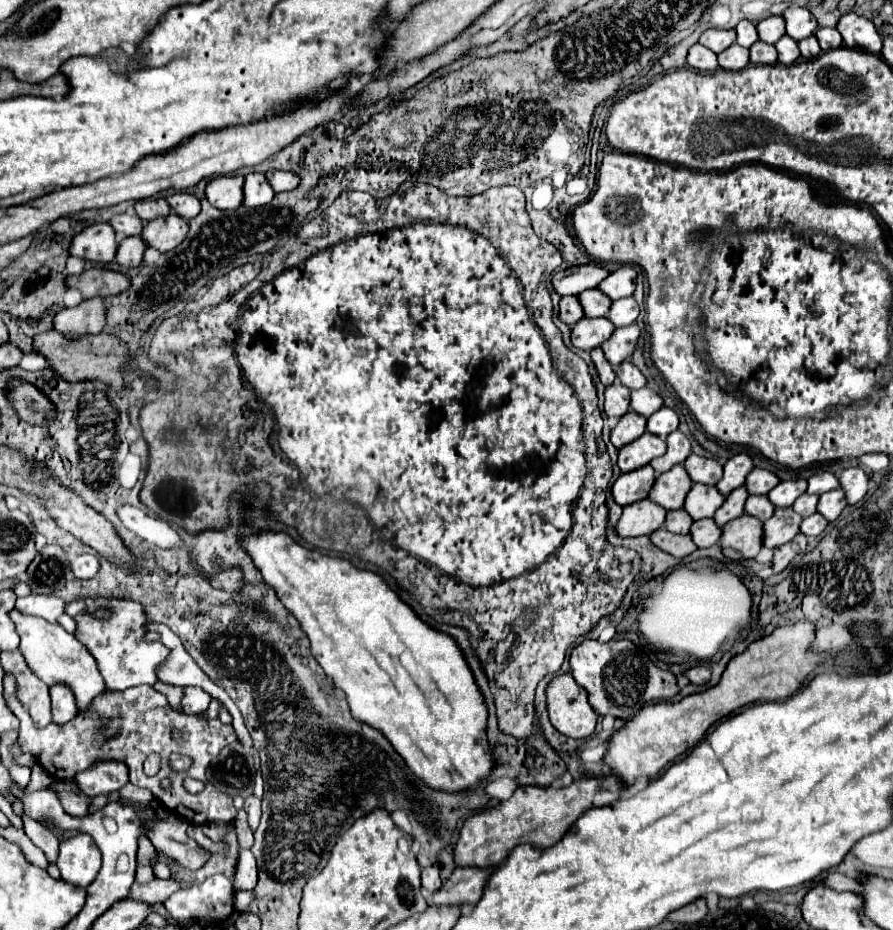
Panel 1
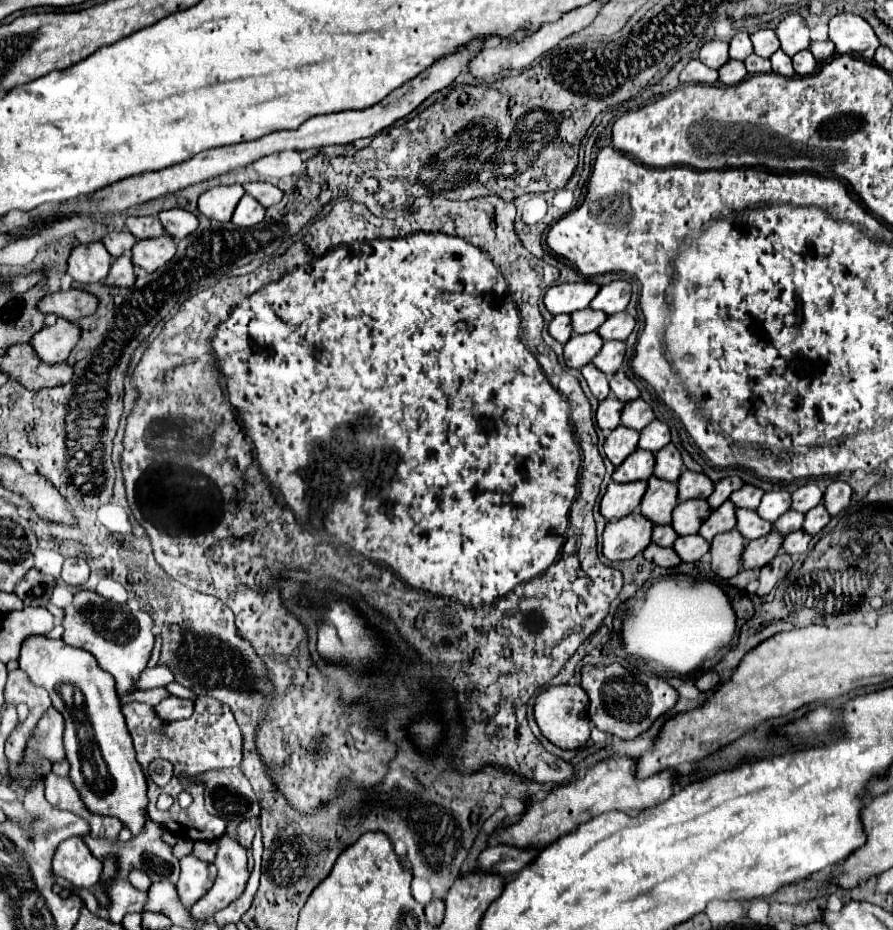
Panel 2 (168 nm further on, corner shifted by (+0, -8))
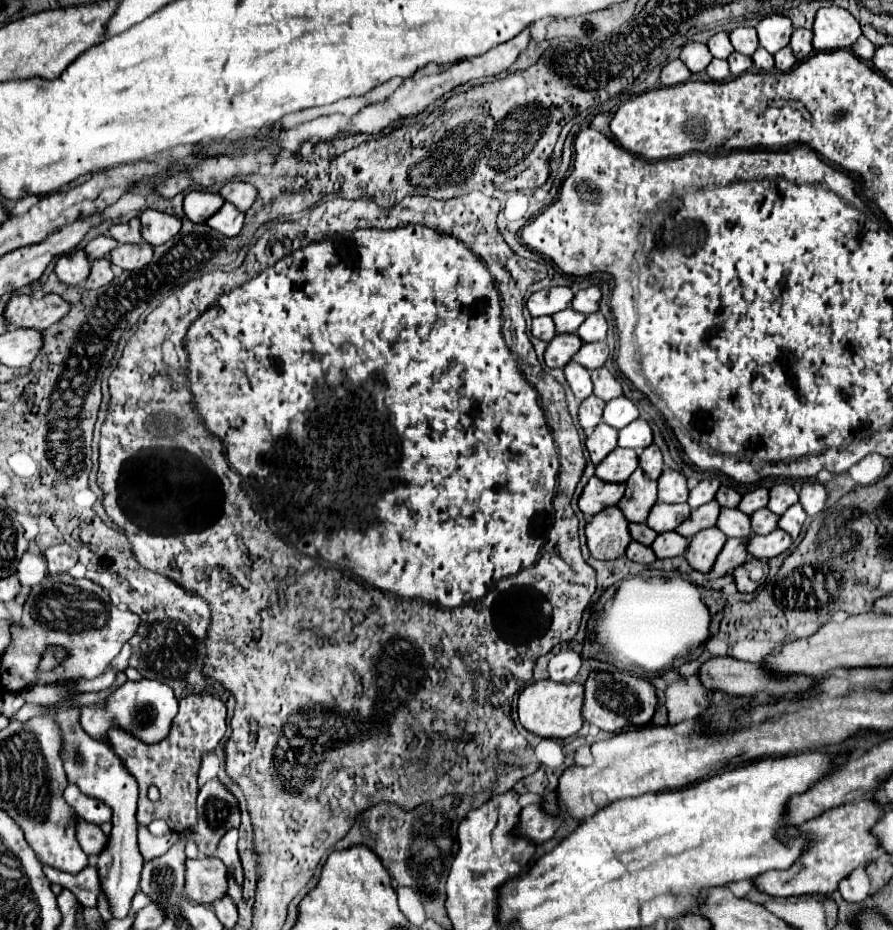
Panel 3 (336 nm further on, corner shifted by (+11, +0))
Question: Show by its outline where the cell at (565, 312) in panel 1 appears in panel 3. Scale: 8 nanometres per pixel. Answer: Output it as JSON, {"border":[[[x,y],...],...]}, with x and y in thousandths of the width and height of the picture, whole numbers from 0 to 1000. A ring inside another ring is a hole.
{"border":[[[597,342],[595,359],[608,368],[615,368],[622,361],[622,351],[617,342]]]}

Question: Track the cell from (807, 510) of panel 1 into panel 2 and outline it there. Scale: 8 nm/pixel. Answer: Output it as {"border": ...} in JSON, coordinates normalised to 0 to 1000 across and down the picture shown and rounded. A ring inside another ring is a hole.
{"border":[[[882,548],[878,555],[873,555],[873,561],[867,561],[867,568],[873,570],[876,574],[885,574],[898,568],[903,553],[900,551],[891,551],[891,548]]]}

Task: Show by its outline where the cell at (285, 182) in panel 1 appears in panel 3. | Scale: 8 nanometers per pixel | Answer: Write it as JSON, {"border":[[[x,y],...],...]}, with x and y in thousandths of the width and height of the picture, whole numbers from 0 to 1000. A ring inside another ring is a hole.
{"border":[[[259,194],[259,196],[254,196],[252,200],[247,200],[245,211],[247,211],[252,217],[261,219],[268,228],[277,228],[277,226],[281,224],[281,219],[286,217],[288,206],[286,206],[286,202],[283,202],[281,198],[277,198],[277,196]]]}

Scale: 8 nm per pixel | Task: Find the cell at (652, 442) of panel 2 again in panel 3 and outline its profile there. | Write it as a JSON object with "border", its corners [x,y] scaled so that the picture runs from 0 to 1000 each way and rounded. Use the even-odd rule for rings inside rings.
{"border":[[[720,449],[709,452],[704,458],[700,458],[693,465],[693,480],[695,482],[709,482],[709,484],[720,484],[725,480],[729,480],[731,475],[731,467],[727,456]]]}

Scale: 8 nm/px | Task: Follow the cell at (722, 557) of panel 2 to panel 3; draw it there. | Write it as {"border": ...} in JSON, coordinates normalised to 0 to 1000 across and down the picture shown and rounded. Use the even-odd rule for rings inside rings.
{"border":[[[803,568],[785,570],[783,574],[778,574],[774,578],[769,594],[767,594],[767,602],[772,604],[772,609],[776,613],[792,617],[798,611],[801,600],[805,598],[812,583],[814,583],[814,578],[812,578],[812,574],[807,574],[807,570],[803,570]]]}

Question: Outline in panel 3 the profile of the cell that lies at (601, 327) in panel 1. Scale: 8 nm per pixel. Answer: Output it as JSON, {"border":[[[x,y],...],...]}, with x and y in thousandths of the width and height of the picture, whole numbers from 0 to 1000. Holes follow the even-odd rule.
{"border":[[[624,359],[613,370],[610,391],[615,396],[630,396],[648,374],[651,374],[651,366],[644,359]]]}

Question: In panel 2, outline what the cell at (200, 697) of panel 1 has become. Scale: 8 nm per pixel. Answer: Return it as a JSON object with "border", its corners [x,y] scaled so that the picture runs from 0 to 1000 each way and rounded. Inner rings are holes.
{"border":[[[190,748],[190,751],[181,753],[181,755],[175,759],[175,766],[179,768],[179,772],[184,772],[184,776],[206,774],[206,772],[215,770],[215,766],[217,766],[217,753]]]}

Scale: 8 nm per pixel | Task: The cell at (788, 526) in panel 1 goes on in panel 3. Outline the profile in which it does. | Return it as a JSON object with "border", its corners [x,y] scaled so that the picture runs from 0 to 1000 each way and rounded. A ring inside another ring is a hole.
{"border":[[[816,578],[816,581],[812,583],[807,596],[803,598],[801,609],[798,609],[796,615],[792,617],[792,622],[794,622],[794,624],[807,622],[807,619],[812,619],[814,615],[823,613],[825,609],[830,609],[830,606],[839,600],[839,596],[834,594],[834,583],[837,583],[837,578],[828,578],[828,581],[825,581],[825,578]]]}

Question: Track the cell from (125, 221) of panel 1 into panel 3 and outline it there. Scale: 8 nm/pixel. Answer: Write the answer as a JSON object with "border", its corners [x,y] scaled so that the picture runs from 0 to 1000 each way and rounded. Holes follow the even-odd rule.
{"border":[[[109,254],[93,269],[95,269],[95,275],[100,280],[109,280],[109,277],[118,277],[129,265],[131,265],[131,260],[127,260],[127,256],[122,256],[122,254]]]}

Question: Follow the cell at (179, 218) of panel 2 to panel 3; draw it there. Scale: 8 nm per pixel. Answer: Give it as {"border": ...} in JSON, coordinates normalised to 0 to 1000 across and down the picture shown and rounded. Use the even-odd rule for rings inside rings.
{"border":[[[176,226],[158,228],[156,237],[158,237],[158,254],[169,265],[185,262],[203,245],[203,237],[198,232],[185,230],[185,228],[176,228]]]}

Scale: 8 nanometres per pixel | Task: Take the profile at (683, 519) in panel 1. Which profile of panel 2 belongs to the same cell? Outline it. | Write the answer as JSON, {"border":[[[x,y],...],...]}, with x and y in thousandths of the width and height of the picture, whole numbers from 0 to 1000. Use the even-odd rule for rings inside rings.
{"border":[[[737,563],[732,566],[732,572],[730,572],[730,581],[739,587],[753,587],[757,583],[759,574],[755,572],[753,566],[744,566],[744,563]]]}

